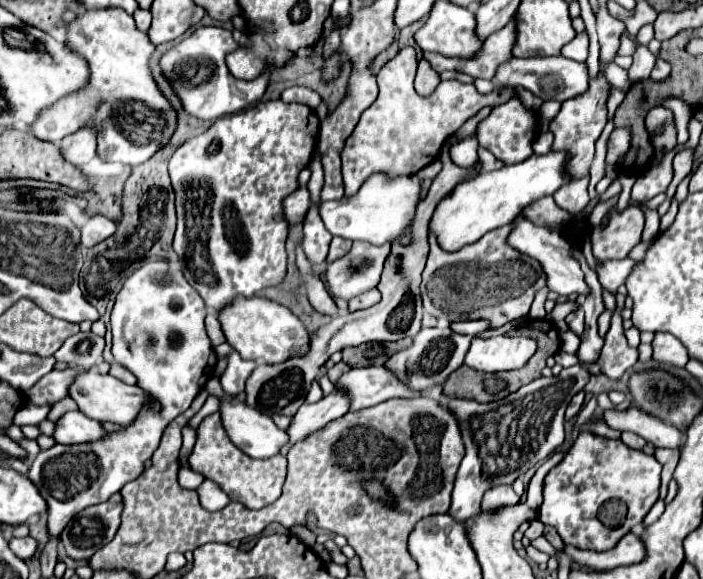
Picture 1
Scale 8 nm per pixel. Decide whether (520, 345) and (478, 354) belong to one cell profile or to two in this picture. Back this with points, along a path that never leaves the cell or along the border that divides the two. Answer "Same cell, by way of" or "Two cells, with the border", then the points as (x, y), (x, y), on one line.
Same cell, by way of (502, 358)

